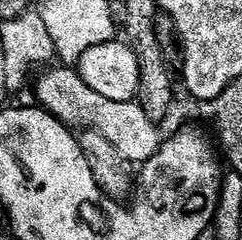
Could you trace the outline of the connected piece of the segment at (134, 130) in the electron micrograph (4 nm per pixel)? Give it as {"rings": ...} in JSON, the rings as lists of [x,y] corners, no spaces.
{"rings":[[[50,66],[41,73],[42,77],[33,85],[34,92],[38,95],[37,107],[46,112],[51,112],[60,123],[67,126],[79,124],[79,129],[98,131],[108,138],[114,146],[135,166],[147,164],[161,148],[163,137],[158,136],[159,125],[144,114],[144,110],[135,101],[112,102],[112,98],[103,98],[96,94],[84,78],[70,66]]]}

